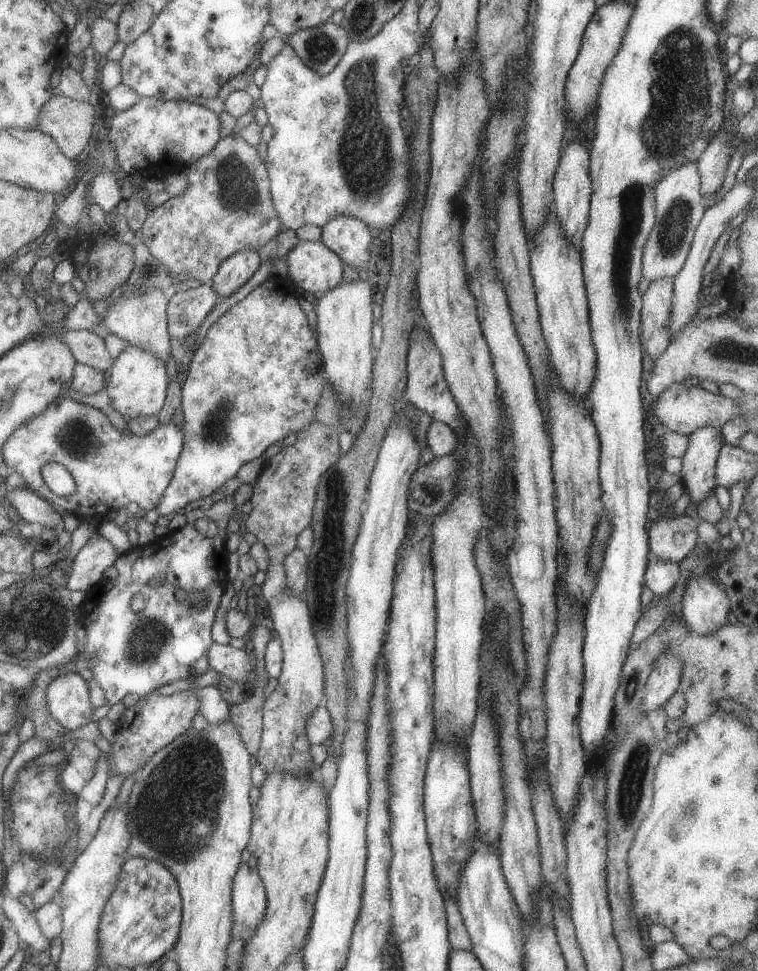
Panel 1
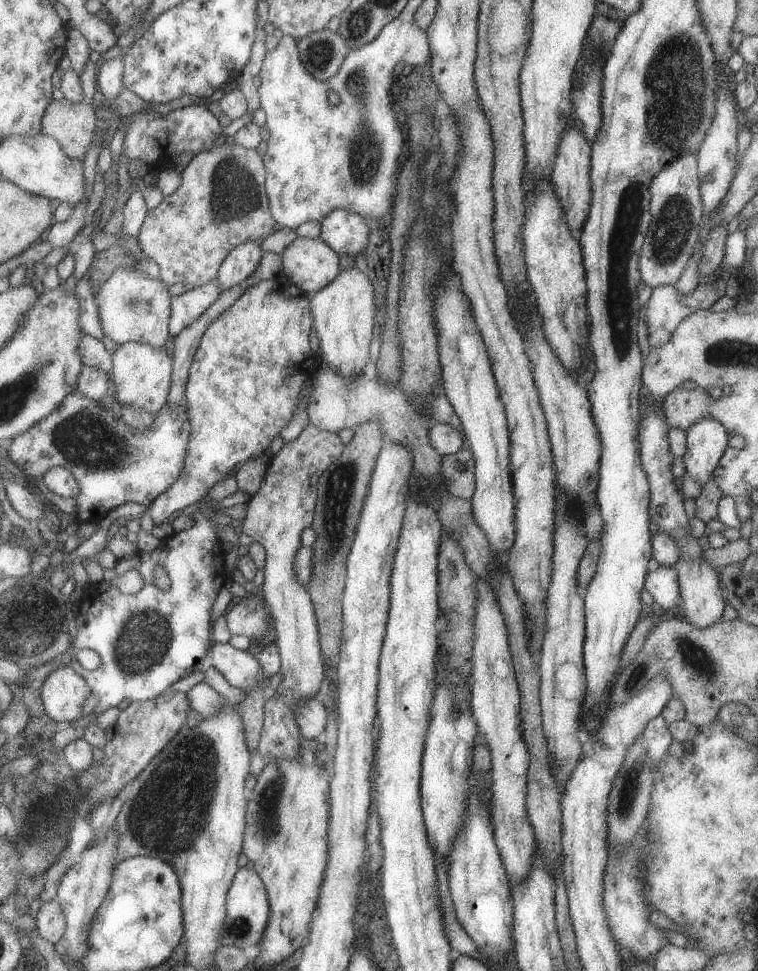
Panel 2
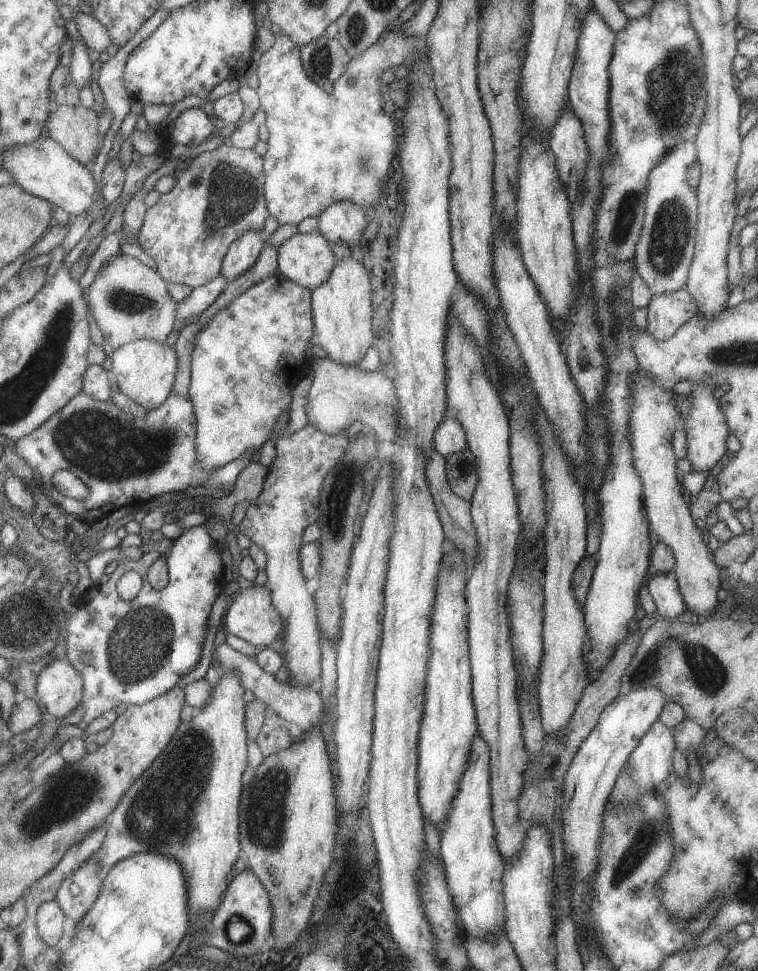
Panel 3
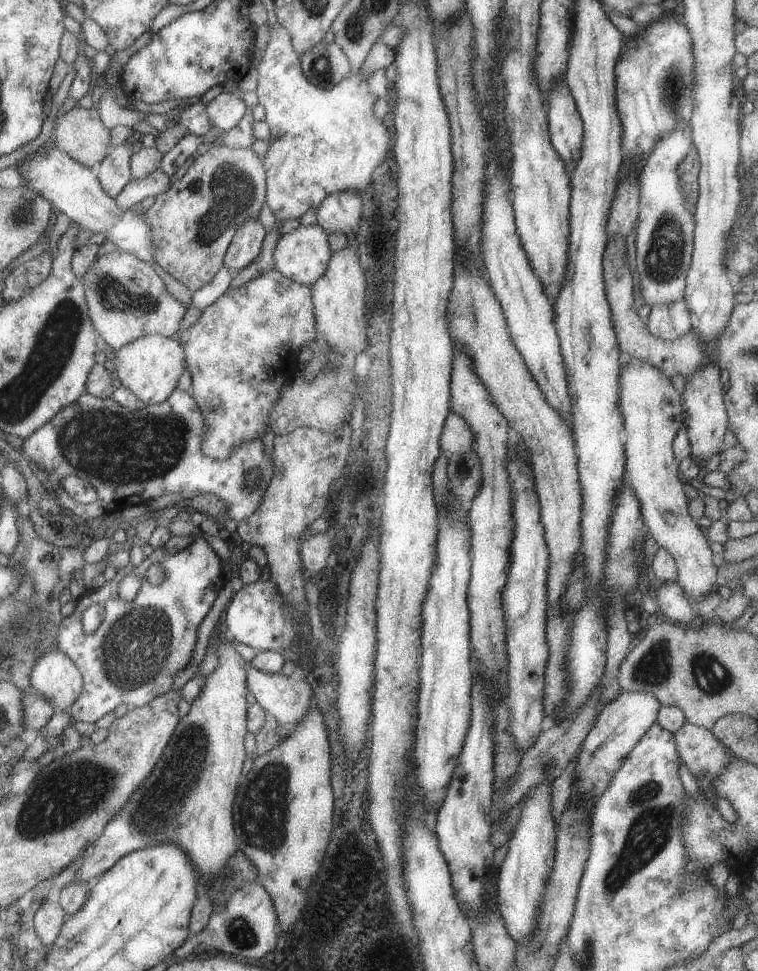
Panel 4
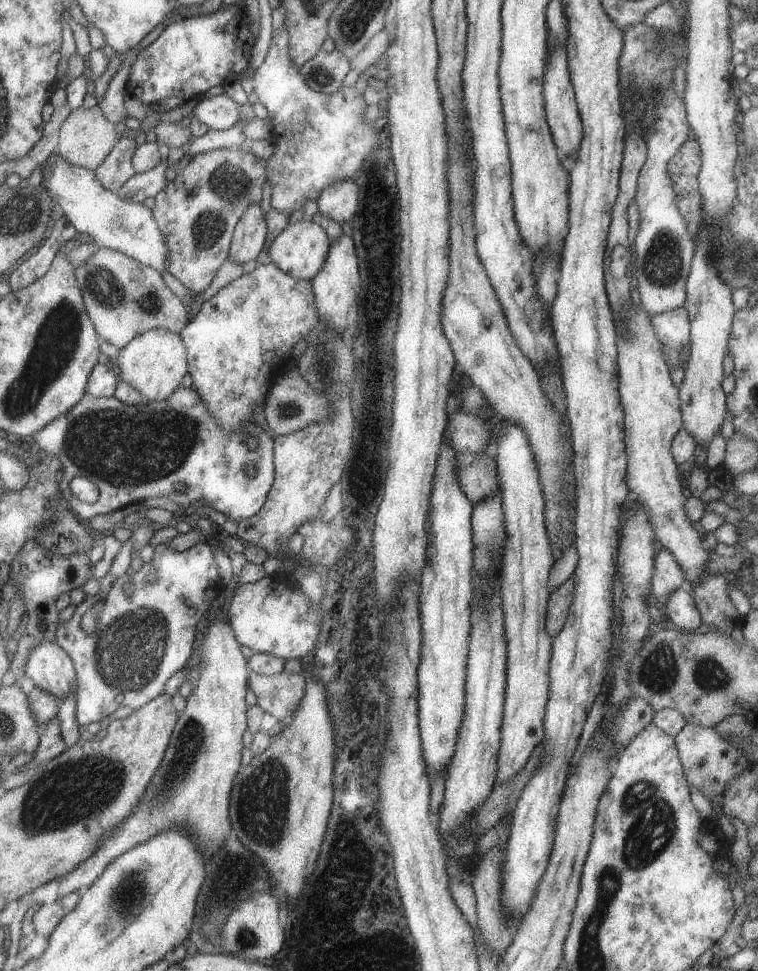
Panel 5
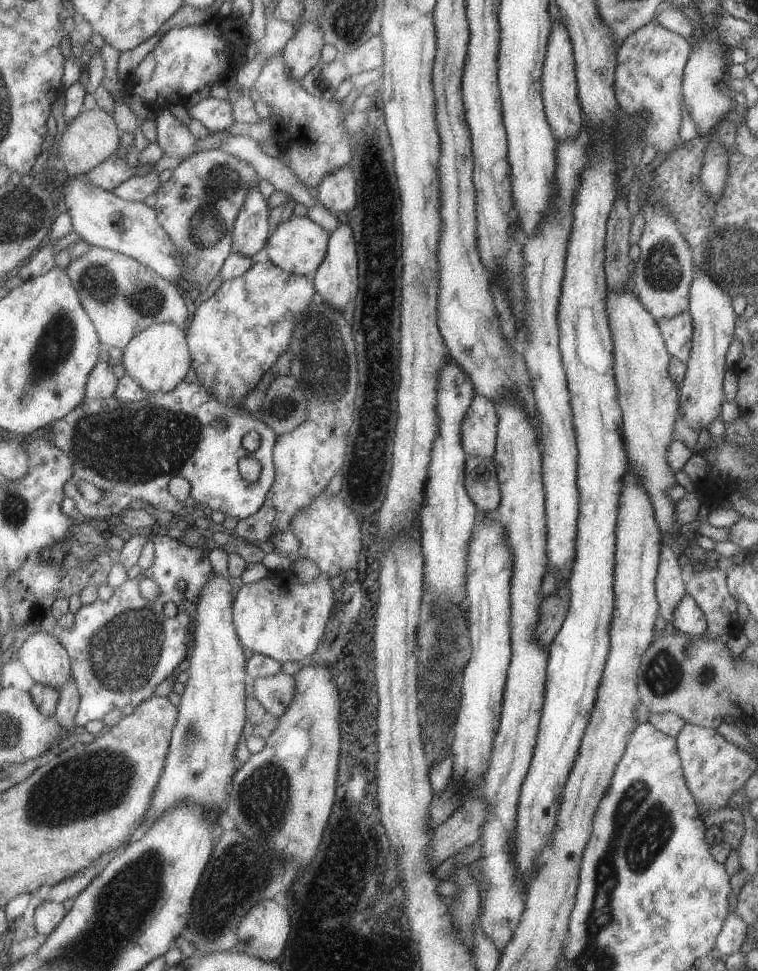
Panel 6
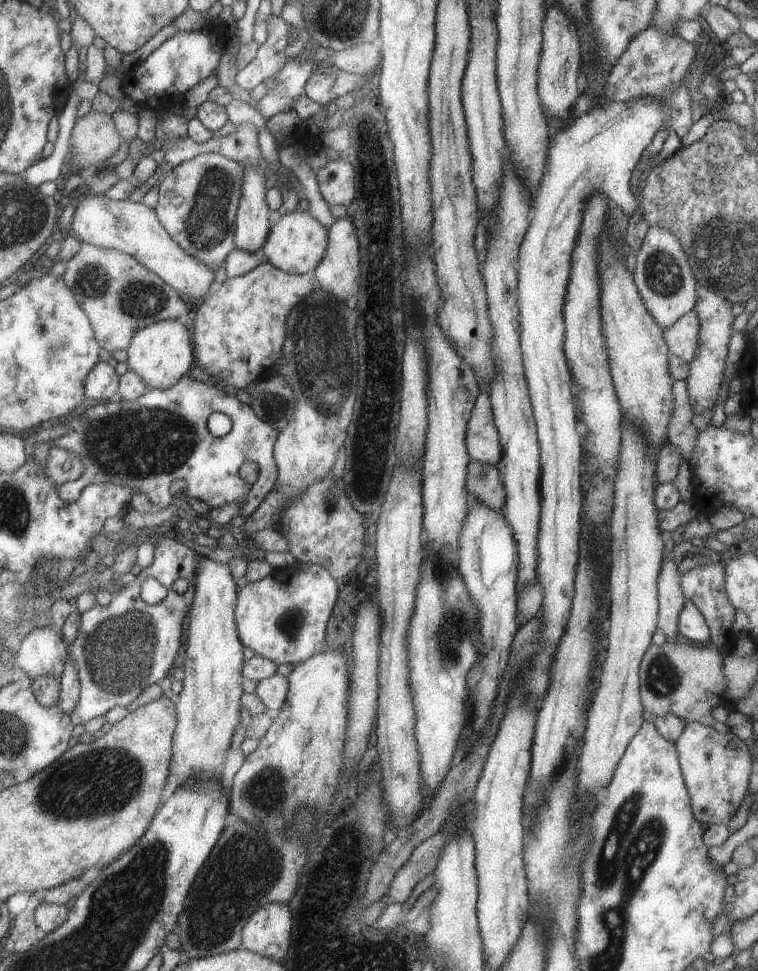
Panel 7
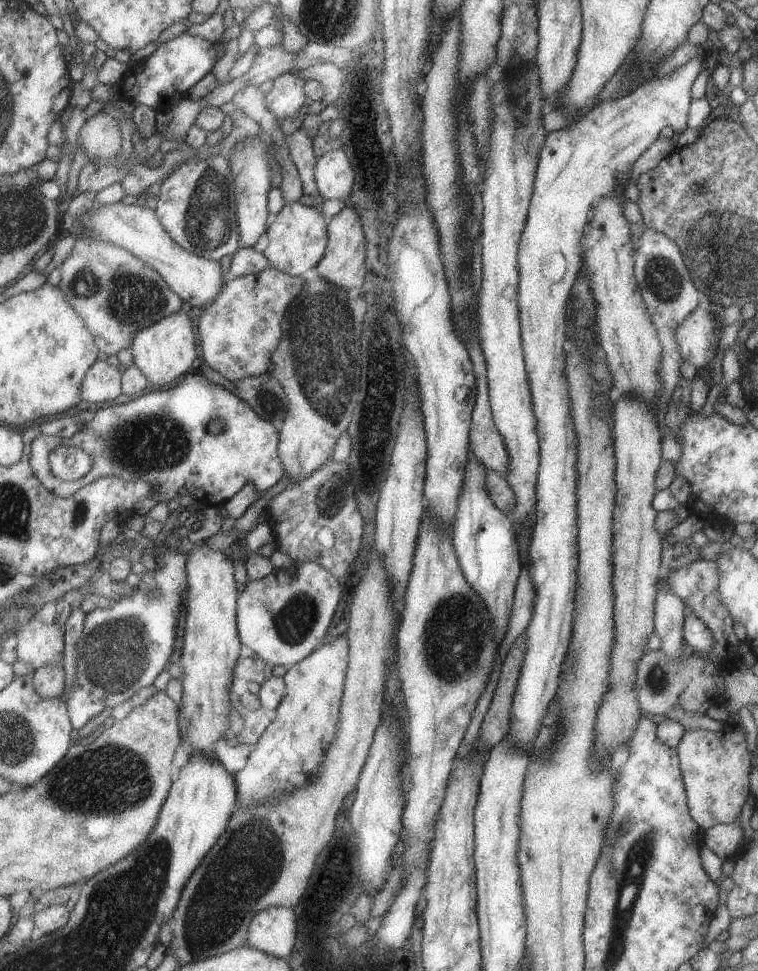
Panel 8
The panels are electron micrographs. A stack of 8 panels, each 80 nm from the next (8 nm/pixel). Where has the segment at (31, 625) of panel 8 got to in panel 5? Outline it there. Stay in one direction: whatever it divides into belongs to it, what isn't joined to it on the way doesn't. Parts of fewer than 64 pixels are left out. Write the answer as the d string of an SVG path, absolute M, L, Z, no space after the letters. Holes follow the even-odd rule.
M42 640L29 648L24 667L33 686L61 700L78 689L76 672L68 654L53 640Z

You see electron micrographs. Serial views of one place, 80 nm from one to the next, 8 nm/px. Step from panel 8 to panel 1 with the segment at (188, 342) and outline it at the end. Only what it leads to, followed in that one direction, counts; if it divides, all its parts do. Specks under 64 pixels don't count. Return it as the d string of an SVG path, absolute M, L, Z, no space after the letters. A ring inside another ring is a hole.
M128 345L114 359L113 365L107 374L105 388L111 400L111 407L124 420L135 418L135 416L154 416L163 407L168 386L165 364L157 356L153 356L151 352L137 348L137 346Z

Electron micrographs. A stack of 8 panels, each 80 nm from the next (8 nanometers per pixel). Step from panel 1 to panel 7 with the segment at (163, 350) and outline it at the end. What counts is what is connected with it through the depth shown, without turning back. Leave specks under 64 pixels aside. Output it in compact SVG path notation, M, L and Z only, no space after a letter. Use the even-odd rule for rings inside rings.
M81 242L79 250L73 258L67 260L65 272L61 278L63 284L69 288L69 292L73 294L73 300L77 302L77 306L89 318L89 324L91 324L99 348L110 353L113 350L126 350L134 333L148 325L156 324L161 320L184 319L192 307L171 286L167 286L157 274L145 268L143 264L137 262L129 254L118 252L113 248L100 248L99 246Z

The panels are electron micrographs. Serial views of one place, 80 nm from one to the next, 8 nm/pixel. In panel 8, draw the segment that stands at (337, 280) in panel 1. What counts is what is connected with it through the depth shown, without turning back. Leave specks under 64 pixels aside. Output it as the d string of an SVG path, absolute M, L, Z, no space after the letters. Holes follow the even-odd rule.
M284 202L283 208L267 223L264 238L268 240L262 254L272 268L291 277L300 277L314 268L325 253L327 245L327 219L317 208L303 206L299 202Z

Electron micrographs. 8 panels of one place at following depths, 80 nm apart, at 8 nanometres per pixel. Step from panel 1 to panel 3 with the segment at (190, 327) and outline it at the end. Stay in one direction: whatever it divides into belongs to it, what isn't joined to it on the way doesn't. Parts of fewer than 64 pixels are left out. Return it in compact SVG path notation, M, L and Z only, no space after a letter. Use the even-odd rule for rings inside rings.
M220 274L204 285L195 287L183 300L175 303L173 329L180 330L187 318L201 314L223 290L227 280Z

